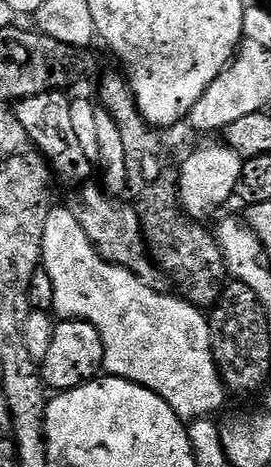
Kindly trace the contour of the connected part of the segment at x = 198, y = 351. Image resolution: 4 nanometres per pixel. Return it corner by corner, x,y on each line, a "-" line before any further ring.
52,208
49,219
45,223
45,239
43,240
43,260
41,265
42,268
49,271
49,279
53,279
54,316
59,319
88,321
89,323
93,323
93,327
97,327
97,331
101,335
101,343
105,347
105,359
103,360
104,374
120,377
126,381
143,385
146,389
152,389
157,395
161,395
161,399
165,399
165,403
169,403
169,407
173,407
173,411
185,423
210,418
212,415
215,415
211,413
217,412
226,403
227,397
229,398
229,390
223,383
223,374
219,372
219,366
215,364
215,356
211,350
211,323
208,314
200,306
193,305
186,299
180,299
178,296
175,296
176,298
170,297
167,293
159,293
163,291
145,284
139,276
124,269
123,266
108,261
103,254
95,250
95,242
91,240
90,235
81,227
81,223
75,218
75,214
70,208

